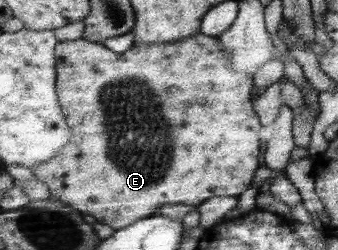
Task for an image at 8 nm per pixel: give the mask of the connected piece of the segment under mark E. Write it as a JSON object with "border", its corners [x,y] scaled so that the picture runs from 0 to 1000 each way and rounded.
{"border":[[[577,140],[521,172],[450,176],[423,192],[393,188],[361,216],[322,200],[305,176],[281,176],[240,152],[207,168],[175,168],[166,184],[166,224],[175,236],[169,288],[178,420],[183,420],[189,468],[198,472],[222,536],[213,548],[213,572],[201,572],[172,624],[98,676],[107,716],[154,760],[154,788],[166,800],[183,800],[195,824],[225,832],[249,860],[275,864],[287,888],[355,920],[473,848],[497,816],[527,812],[586,828],[633,784],[704,788],[746,744],[746,712],[769,664],[775,576],[763,536],[778,500],[754,440],[751,312],[740,292],[710,296],[686,276],[686,236],[680,236],[686,212],[672,208],[639,152]]]}

